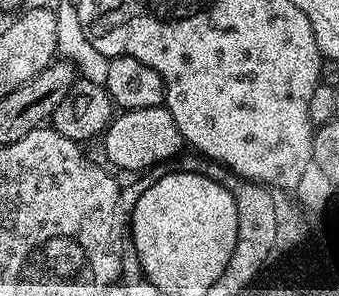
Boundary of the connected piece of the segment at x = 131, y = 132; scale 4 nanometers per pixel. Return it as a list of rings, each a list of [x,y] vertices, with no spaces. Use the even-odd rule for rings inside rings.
[[[164,105],[148,109],[123,110],[110,120],[109,127],[101,136],[100,144],[106,150],[105,162],[111,168],[142,173],[147,169],[173,160],[174,154],[184,147],[184,140],[172,113]],[[114,166],[114,167],[113,167]]]

